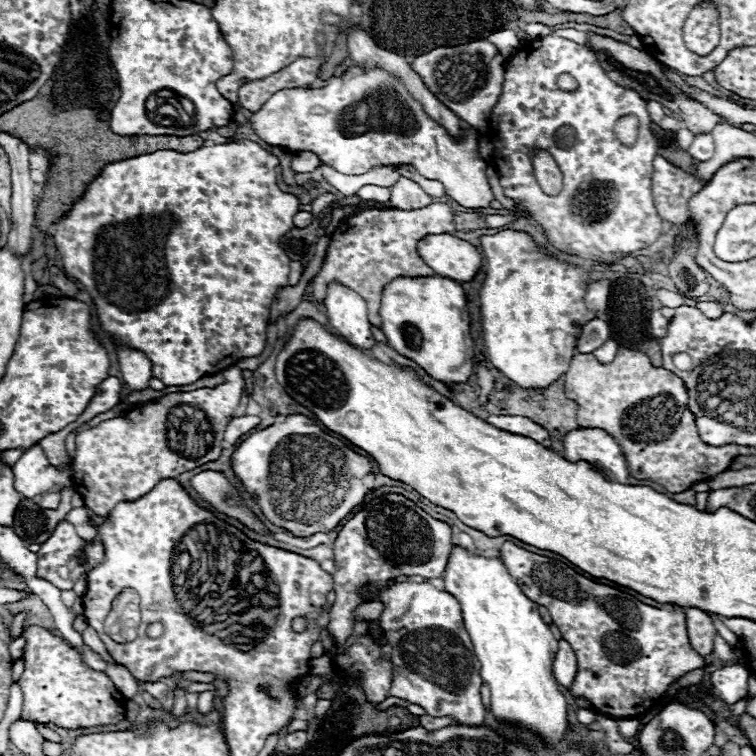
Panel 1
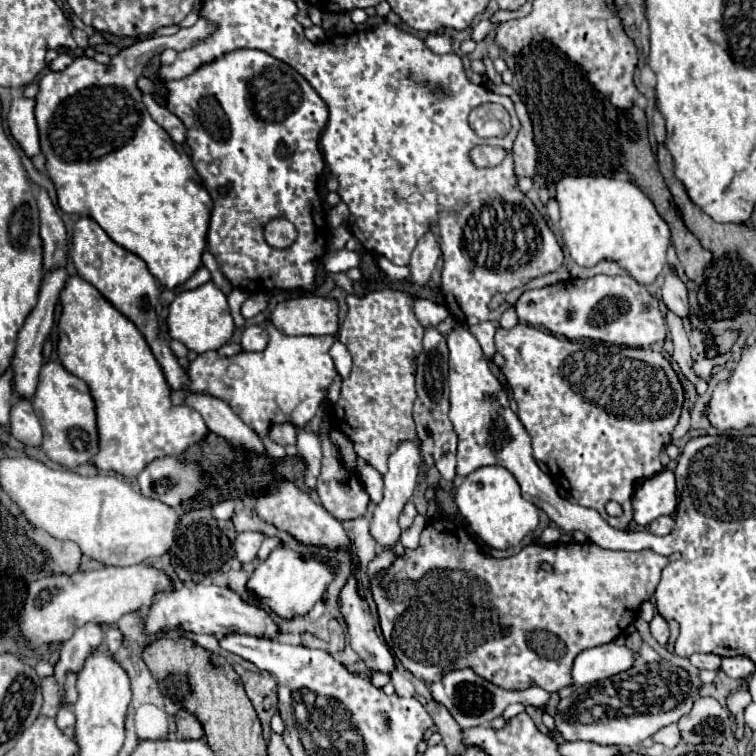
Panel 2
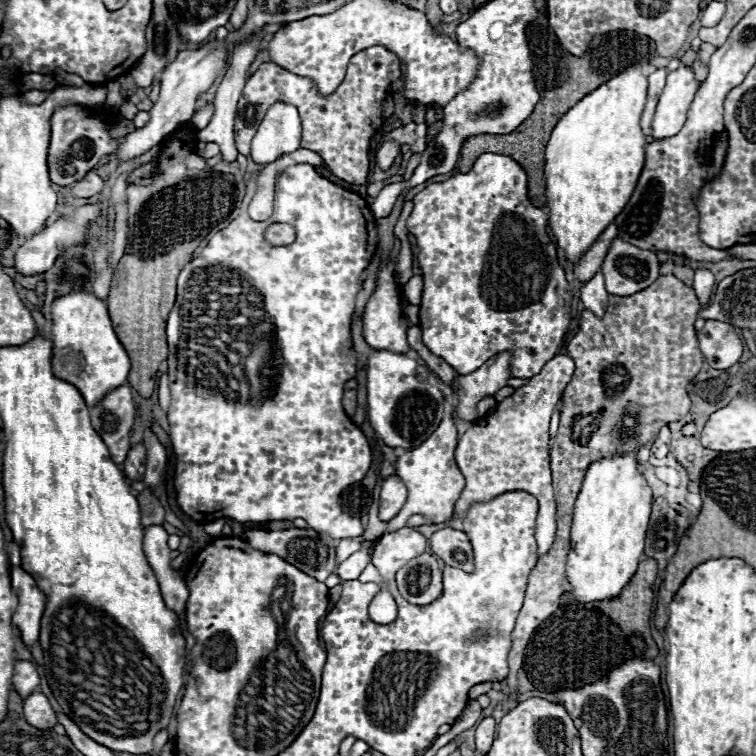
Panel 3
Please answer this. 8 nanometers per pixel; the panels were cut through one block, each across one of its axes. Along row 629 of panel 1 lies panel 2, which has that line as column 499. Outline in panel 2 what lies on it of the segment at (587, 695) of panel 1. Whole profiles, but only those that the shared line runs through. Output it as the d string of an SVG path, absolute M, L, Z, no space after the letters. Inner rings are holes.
M432 518L422 536L420 536L420 544L414 550L404 550L402 556L398 556L392 566L380 574L374 576L370 590L372 590L372 598L376 602L378 608L378 618L380 618L380 628L382 634L386 638L386 644L390 646L390 650L394 652L394 656L404 664L404 668L408 672L412 672L416 678L432 682L432 680L440 680L444 676L444 672L452 672L456 668L472 668L478 676L484 676L488 682L506 688L506 690L524 690L530 688L532 684L544 688L546 692L558 692L566 686L572 686L572 664L574 658L588 648L594 646L602 646L608 644L610 640L616 640L638 616L640 604L648 598L652 598L656 584L660 582L660 572L664 568L668 560L664 560L664 556L652 552L652 550L640 550L640 552L614 552L614 550L604 550L600 546L596 546L594 542L570 542L570 544L552 544L552 546L542 546L542 544L528 544L524 546L518 554L514 554L512 558L492 558L488 554L484 554L480 550L480 546L472 540L472 536L466 532L464 526L448 520L448 518ZM548 562L552 564L552 572L546 572L542 568L542 564Z

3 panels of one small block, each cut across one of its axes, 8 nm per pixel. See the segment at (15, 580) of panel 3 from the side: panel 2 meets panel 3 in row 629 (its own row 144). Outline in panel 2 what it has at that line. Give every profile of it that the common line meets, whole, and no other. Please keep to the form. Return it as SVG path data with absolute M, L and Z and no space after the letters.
M18 98L12 102L8 112L8 128L12 138L18 142L18 146L24 150L28 158L40 154L38 128L34 120L34 100Z

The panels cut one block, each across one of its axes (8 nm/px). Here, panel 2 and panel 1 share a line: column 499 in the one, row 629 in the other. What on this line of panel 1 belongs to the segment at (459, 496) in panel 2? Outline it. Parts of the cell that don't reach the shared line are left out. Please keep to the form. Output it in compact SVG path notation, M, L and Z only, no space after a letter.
M458 546L452 548L442 578L444 590L460 602L464 626L482 664L480 678L490 686L490 712L500 724L536 734L550 750L556 750L568 732L568 704L552 674L558 640L536 612L538 604L524 596L498 558L468 554Z

